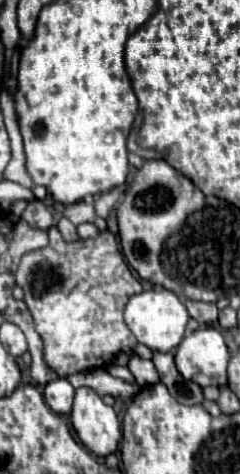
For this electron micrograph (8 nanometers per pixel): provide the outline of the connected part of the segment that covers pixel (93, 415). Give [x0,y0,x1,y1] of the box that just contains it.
[70,389,121,457]

